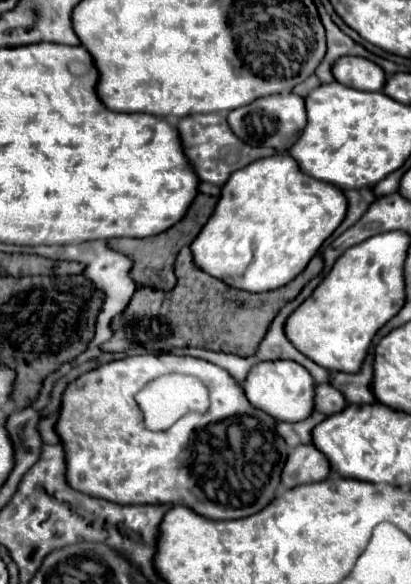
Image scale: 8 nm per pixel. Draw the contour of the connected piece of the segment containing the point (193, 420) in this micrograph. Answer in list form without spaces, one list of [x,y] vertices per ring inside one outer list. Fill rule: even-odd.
[[[146,353],[106,363],[72,381],[62,397],[56,431],[66,447],[66,479],[76,491],[120,505],[170,503],[186,505],[208,519],[244,519],[262,511],[274,499],[280,485],[282,467],[288,459],[290,447],[278,435],[276,425],[278,421],[274,417],[266,415],[266,411],[256,411],[256,407],[248,403],[242,385],[234,381],[226,369],[196,357]],[[164,373],[198,375],[210,387],[210,415],[206,415],[206,419],[202,419],[202,415],[186,415],[166,433],[152,433],[142,427],[142,413],[138,411],[134,395],[150,379]]]

